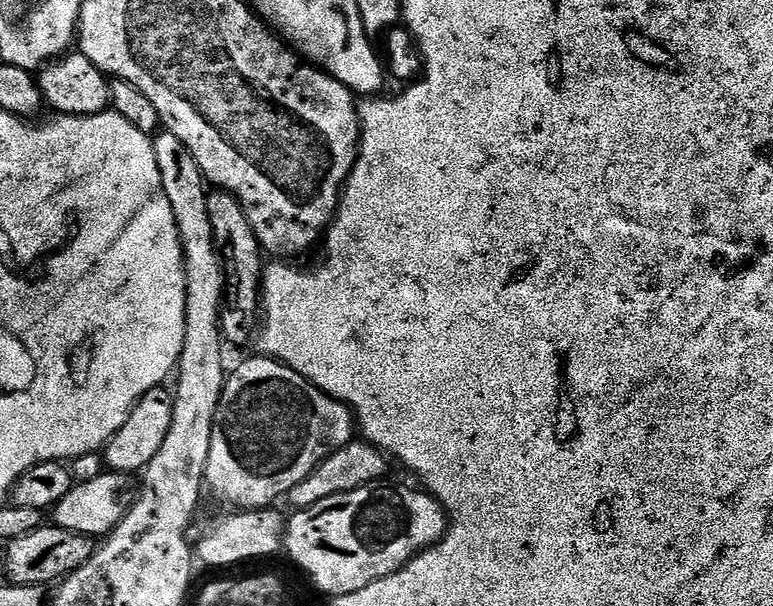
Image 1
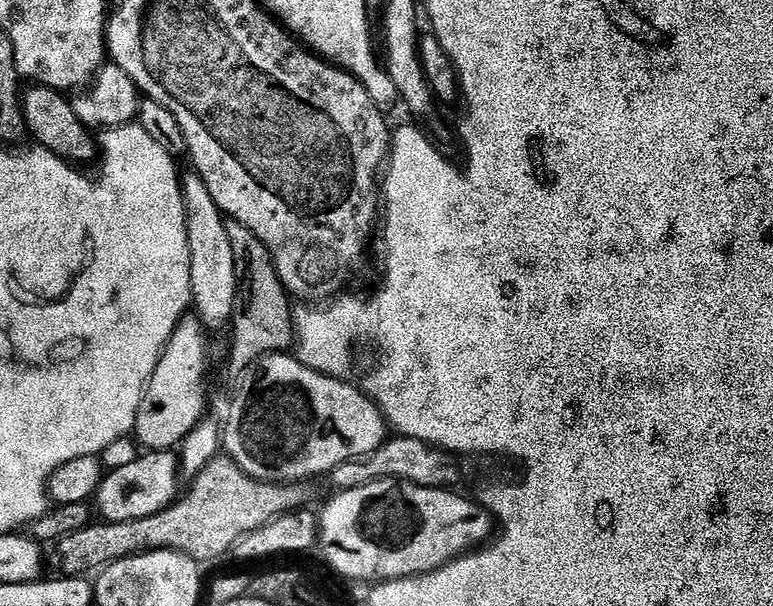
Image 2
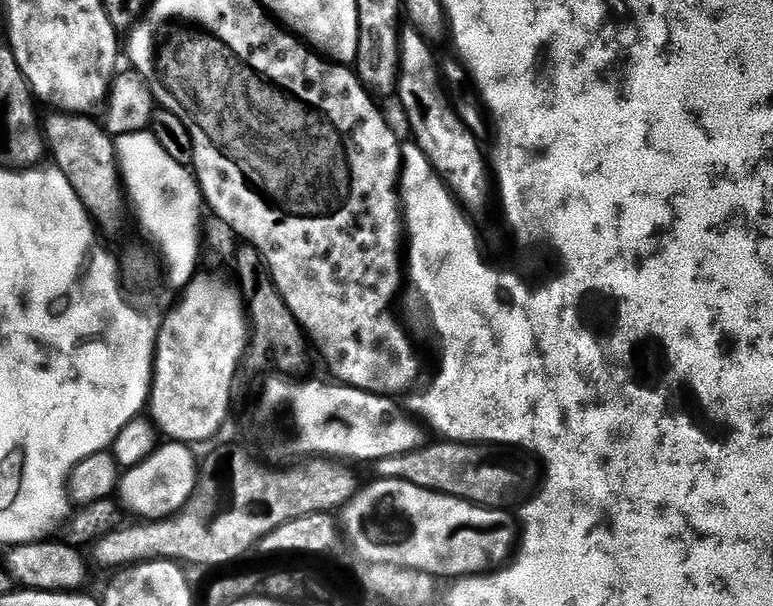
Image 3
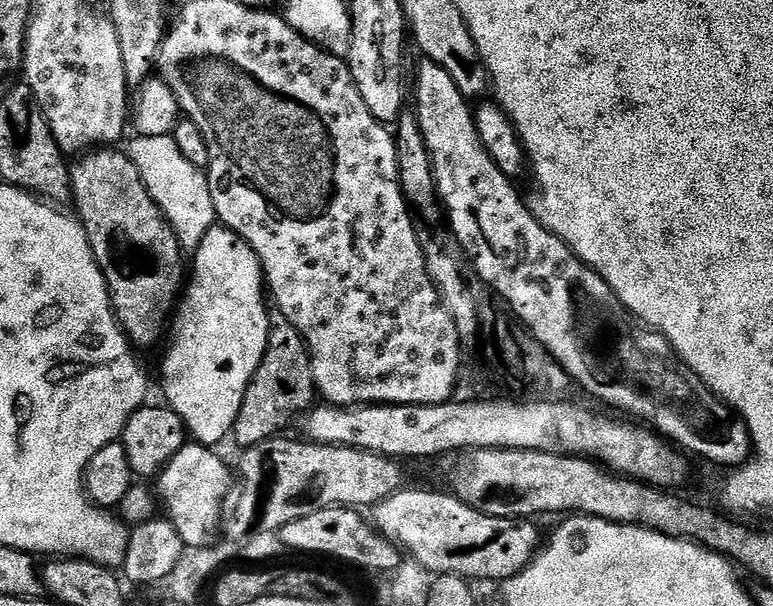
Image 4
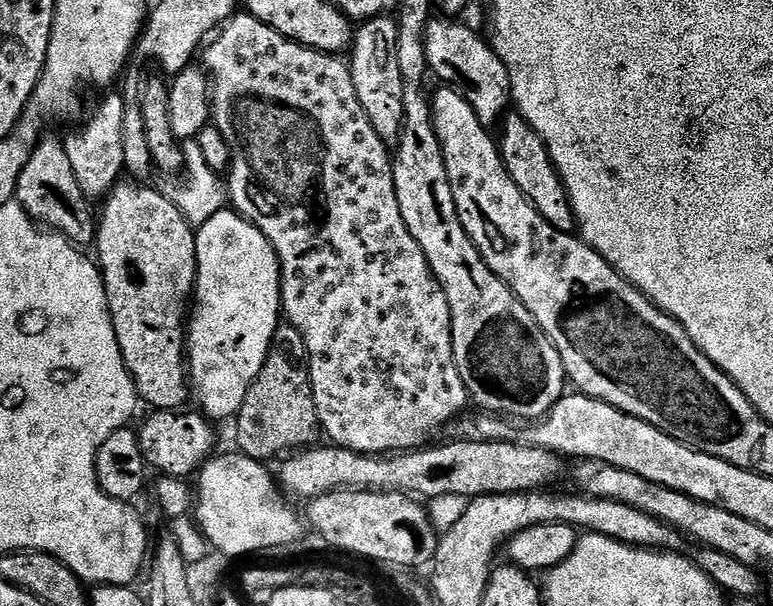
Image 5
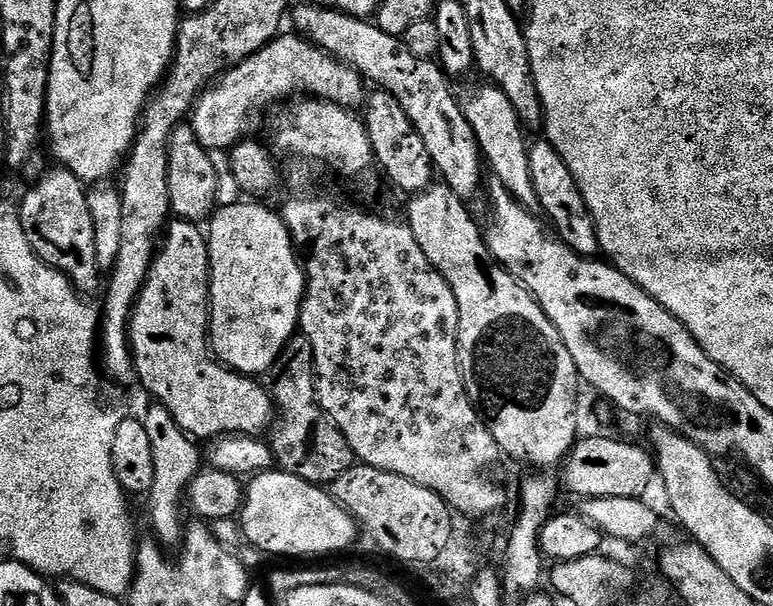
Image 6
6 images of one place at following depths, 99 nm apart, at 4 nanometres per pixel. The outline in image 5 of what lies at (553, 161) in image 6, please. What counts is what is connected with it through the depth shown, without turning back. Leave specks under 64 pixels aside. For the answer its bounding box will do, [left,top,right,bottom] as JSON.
[498,110,578,233]

